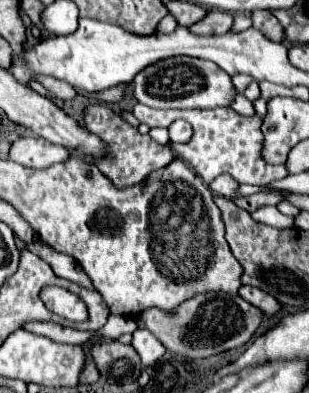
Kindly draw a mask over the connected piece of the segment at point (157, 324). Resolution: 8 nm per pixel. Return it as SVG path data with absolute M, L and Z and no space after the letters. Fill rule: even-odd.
M243 285L239 289L239 295L231 297L225 293L203 293L203 295L197 295L193 299L185 301L177 309L175 315L167 315L159 309L147 309L137 317L137 325L141 329L151 331L165 345L165 349L169 349L177 355L183 355L189 359L211 357L211 355L217 355L217 353L245 345L253 337L253 333L261 327L263 313L275 315L281 309L281 303L273 295L269 295L261 289L253 289L253 287Z

